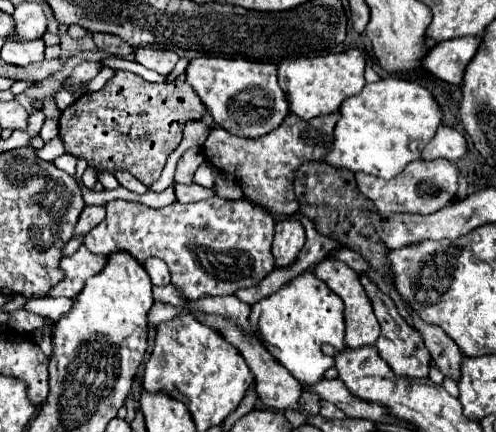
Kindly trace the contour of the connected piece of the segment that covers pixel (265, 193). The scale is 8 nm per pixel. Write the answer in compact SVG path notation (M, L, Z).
M289 113L281 127L259 139L239 139L237 135L215 127L203 145L203 153L205 157L209 157L215 169L235 177L245 197L269 207L273 213L293 215L299 209L299 201L295 199L293 191L293 175L303 163L319 161L327 153L337 121L339 113L319 115L311 121L303 121L297 115Z

